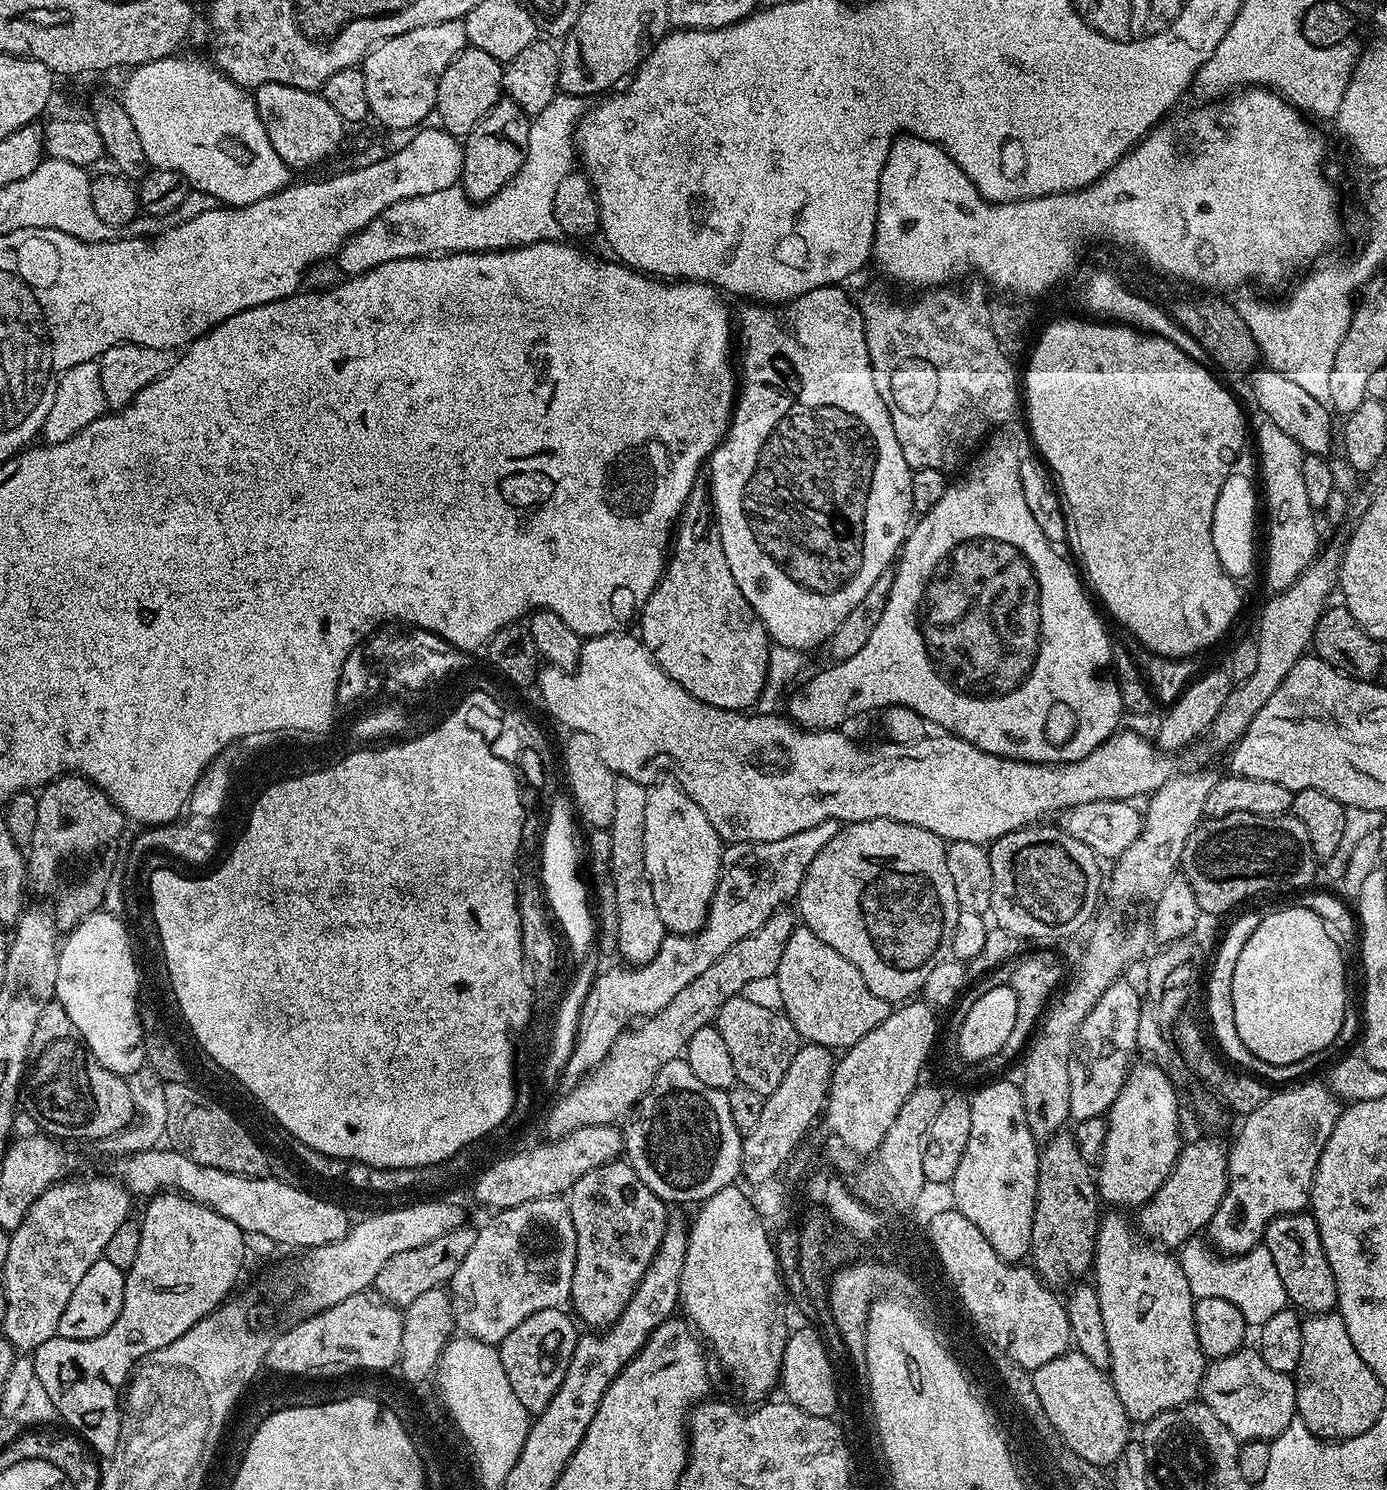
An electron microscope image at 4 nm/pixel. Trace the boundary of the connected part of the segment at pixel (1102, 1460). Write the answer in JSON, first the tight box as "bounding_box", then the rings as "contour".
{"bounding_box":[1030,1350,1130,1468],"contour":[[[1069,1350],[1046,1362],[1046,1366],[1031,1369],[1030,1376],[1035,1403],[1038,1408],[1040,1403],[1043,1419],[1052,1423],[1064,1447],[1099,1468],[1115,1465],[1122,1450],[1130,1443],[1130,1421],[1122,1402],[1118,1402],[1109,1375],[1081,1352]]]}

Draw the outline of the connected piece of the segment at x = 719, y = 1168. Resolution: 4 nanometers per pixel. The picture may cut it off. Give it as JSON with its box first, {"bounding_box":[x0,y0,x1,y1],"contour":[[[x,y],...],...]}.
{"bounding_box":[623,1059,742,1206],"contour":[[[687,1059],[671,1060],[666,1062],[666,1066],[662,1066],[662,1070],[658,1070],[650,1090],[640,1099],[634,1109],[634,1115],[628,1122],[628,1128],[623,1129],[627,1163],[632,1165],[638,1178],[642,1178],[642,1182],[646,1182],[646,1186],[650,1186],[650,1190],[654,1190],[654,1194],[664,1201],[665,1205],[696,1206],[718,1194],[718,1190],[737,1183],[741,1175],[742,1133],[734,1126],[734,1118],[730,1118],[727,1091],[706,1086],[706,1082],[699,1080],[694,1070],[690,1070]]]}

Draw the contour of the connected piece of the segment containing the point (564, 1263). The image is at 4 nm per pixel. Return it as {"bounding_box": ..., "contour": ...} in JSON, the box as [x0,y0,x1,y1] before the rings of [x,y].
{"bounding_box":[450,1196,576,1346],"contour":[[[558,1196],[522,1202],[522,1206],[505,1208],[493,1216],[496,1217],[484,1229],[481,1227],[477,1231],[474,1246],[470,1246],[470,1254],[466,1254],[458,1270],[454,1270],[450,1295],[456,1328],[463,1335],[498,1346],[506,1334],[510,1334],[514,1326],[522,1326],[530,1314],[538,1314],[538,1310],[564,1308],[571,1301],[576,1235],[568,1201]]]}

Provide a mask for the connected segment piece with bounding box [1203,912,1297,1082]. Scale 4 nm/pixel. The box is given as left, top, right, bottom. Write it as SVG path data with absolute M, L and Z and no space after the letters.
M1242 913L1225 930L1224 937L1221 938L1220 945L1216 948L1216 957L1212 960L1212 969L1209 972L1207 969L1206 972L1208 992L1205 991L1203 993L1203 1000L1206 1005L1206 1024L1210 1029L1210 1036L1214 1041L1215 1047L1219 1049L1223 1059L1229 1065L1235 1066L1237 1069L1257 1078L1263 1078L1268 1082L1273 1082L1272 1080L1288 1080L1284 1082L1292 1082L1297 1079L1297 1077L1295 1078L1297 1069L1287 1064L1262 1062L1262 1058L1258 1058L1258 1054L1250 1054L1250 1050L1246 1050L1246 1042L1242 1042L1242 1037L1238 1034L1238 1026L1234 1023L1234 966L1238 962L1238 954L1242 954L1242 946L1246 946L1246 942L1250 939L1250 934L1254 934L1257 919L1257 913Z

